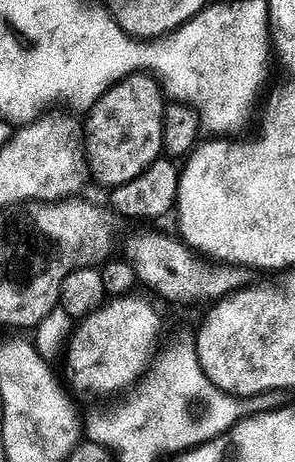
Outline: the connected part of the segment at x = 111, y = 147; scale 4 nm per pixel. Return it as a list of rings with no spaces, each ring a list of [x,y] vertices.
[[[153,80],[147,85],[129,85],[123,81],[114,86],[95,103],[94,108],[89,110],[86,121],[86,147],[84,145],[84,153],[88,158],[88,169],[94,172],[94,177],[102,185],[113,187],[128,183],[128,179],[136,179],[136,175],[140,175],[150,164],[142,161],[142,157],[146,157],[146,153],[150,153],[150,145],[142,145],[142,149],[138,149],[138,145],[130,145],[130,141],[126,141],[126,145],[122,145],[122,129],[118,129],[118,125],[122,125],[122,117],[126,117],[126,121],[130,121],[130,117],[138,117],[138,113],[142,113],[142,109],[138,109],[138,105],[134,105],[134,101],[142,101],[142,97],[134,97],[134,93],[159,93],[160,89]]]

